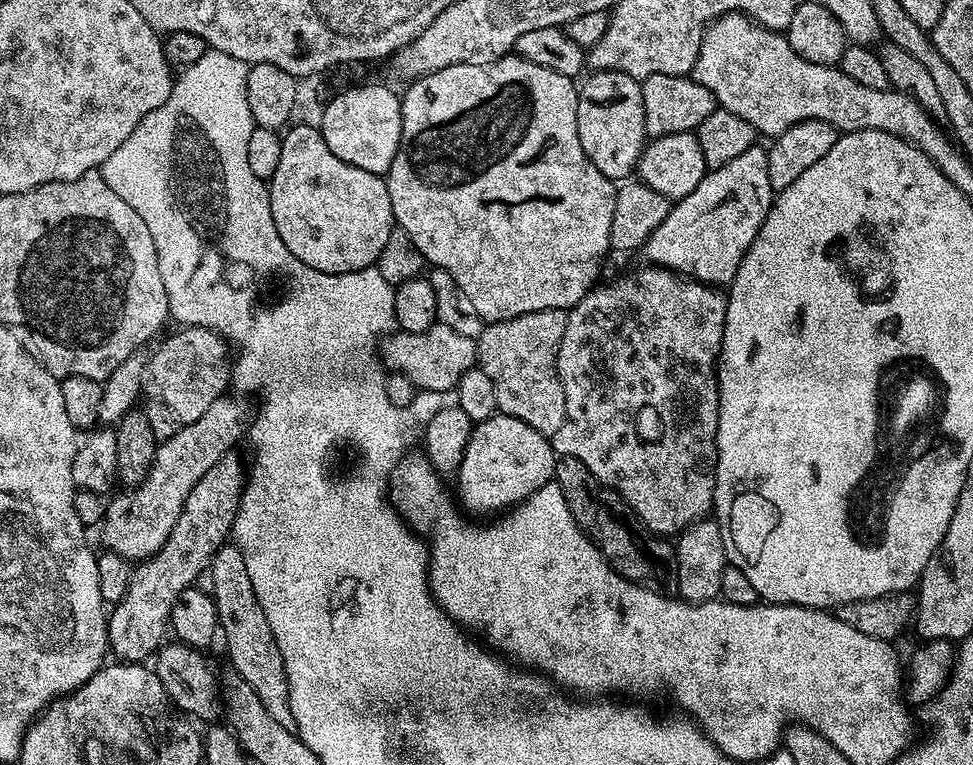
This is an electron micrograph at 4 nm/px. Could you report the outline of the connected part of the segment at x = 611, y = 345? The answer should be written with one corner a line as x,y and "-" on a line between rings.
647,266
636,268
609,284
601,283
568,312
566,334
562,334
562,342
558,346
558,362
556,373
560,376
562,390
566,398
566,414
562,426
552,437
552,449
557,457
569,456
578,458
582,466
590,470
593,481
613,488
619,499
629,509
636,511
636,516
644,520
644,524
652,532
660,536
672,536
689,528
697,520
703,520
713,511
716,498
716,431
718,430
718,414
720,413
720,390
716,382
716,369
720,359
720,347
724,337
724,323
728,301
719,287
701,284
691,278
685,278
670,268

